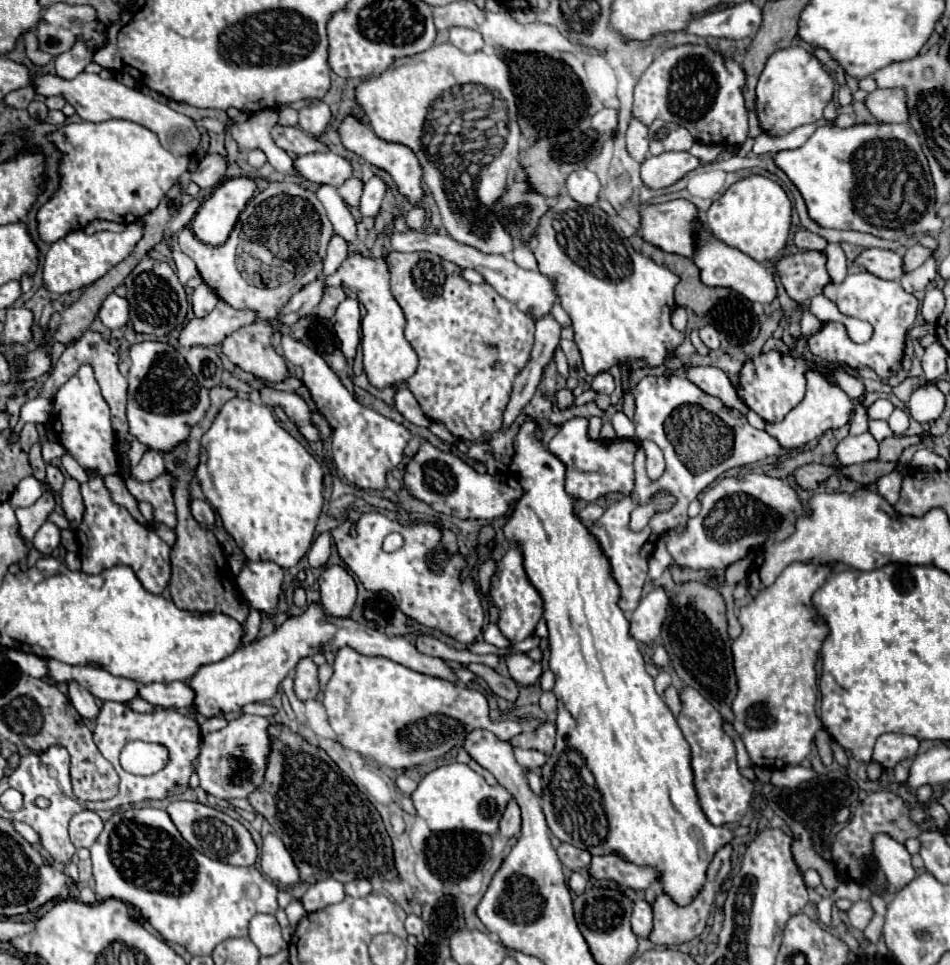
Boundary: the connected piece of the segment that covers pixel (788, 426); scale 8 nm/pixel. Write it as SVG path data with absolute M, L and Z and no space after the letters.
M805 371L805 379L807 379L807 393L803 401L795 409L791 409L783 421L765 425L765 431L771 437L775 437L777 443L785 449L799 449L809 441L813 441L813 437L821 437L827 429L837 429L845 425L851 417L851 411L855 409L845 391L839 389L837 385L829 385L817 371Z

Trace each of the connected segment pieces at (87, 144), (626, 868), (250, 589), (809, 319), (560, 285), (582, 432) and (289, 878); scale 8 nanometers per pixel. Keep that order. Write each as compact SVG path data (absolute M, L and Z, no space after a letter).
M125 119L69 123L49 133L47 139L63 157L59 159L59 187L37 211L37 231L45 243L55 243L95 219L135 223L157 207L189 165L189 157L171 155L161 147L157 135Z
M619 855L593 857L589 865L589 875L595 879L609 879L633 891L645 891L649 885L657 883L657 871L653 867L637 867Z
M247 561L237 585L245 601L265 617L273 617L279 603L279 593L283 585L283 571L273 561Z
M801 251L793 257L785 257L777 265L777 273L781 275L781 283L787 289L789 297L803 307L801 331L803 337L809 339L815 331L821 329L821 321L809 313L809 301L815 295L823 293L823 287L831 281L825 271L827 257L819 251Z
M561 193L557 203L539 219L533 253L539 261L539 271L553 281L559 303L571 319L575 343L581 351L587 373L597 375L627 359L647 359L649 367L663 365L667 351L683 343L685 335L673 329L669 321L671 311L675 309L673 289L679 283L677 275L673 275L667 267L657 265L653 259L633 251L629 239L623 235L617 223L611 221L611 217L599 207L579 205L567 193Z
M575 417L567 421L557 435L547 445L549 453L555 455L565 465L565 491L583 501L597 501L607 493L625 493L633 491L635 471L633 471L633 455L637 445L633 441L611 441L609 445L603 441L587 439L587 419Z
M269 833L263 839L261 871L269 879L273 879L285 887L293 887L299 883L297 867L293 867L291 855L285 851L285 845L281 843L281 839L277 839L277 835L273 835L273 833Z

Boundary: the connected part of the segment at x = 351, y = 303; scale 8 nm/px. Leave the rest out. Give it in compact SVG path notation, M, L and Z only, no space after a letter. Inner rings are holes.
M345 299L335 313L335 333L341 341L341 351L347 359L355 357L359 345L359 329L361 329L361 313L359 303L355 299Z

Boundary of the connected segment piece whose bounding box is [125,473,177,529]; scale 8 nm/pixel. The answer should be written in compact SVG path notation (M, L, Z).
M161 473L153 481L137 481L135 477L129 477L127 489L137 501L147 501L153 505L155 511L155 521L165 523L167 527L175 529L177 517L175 517L175 503L173 503L173 483L175 477L171 473Z

